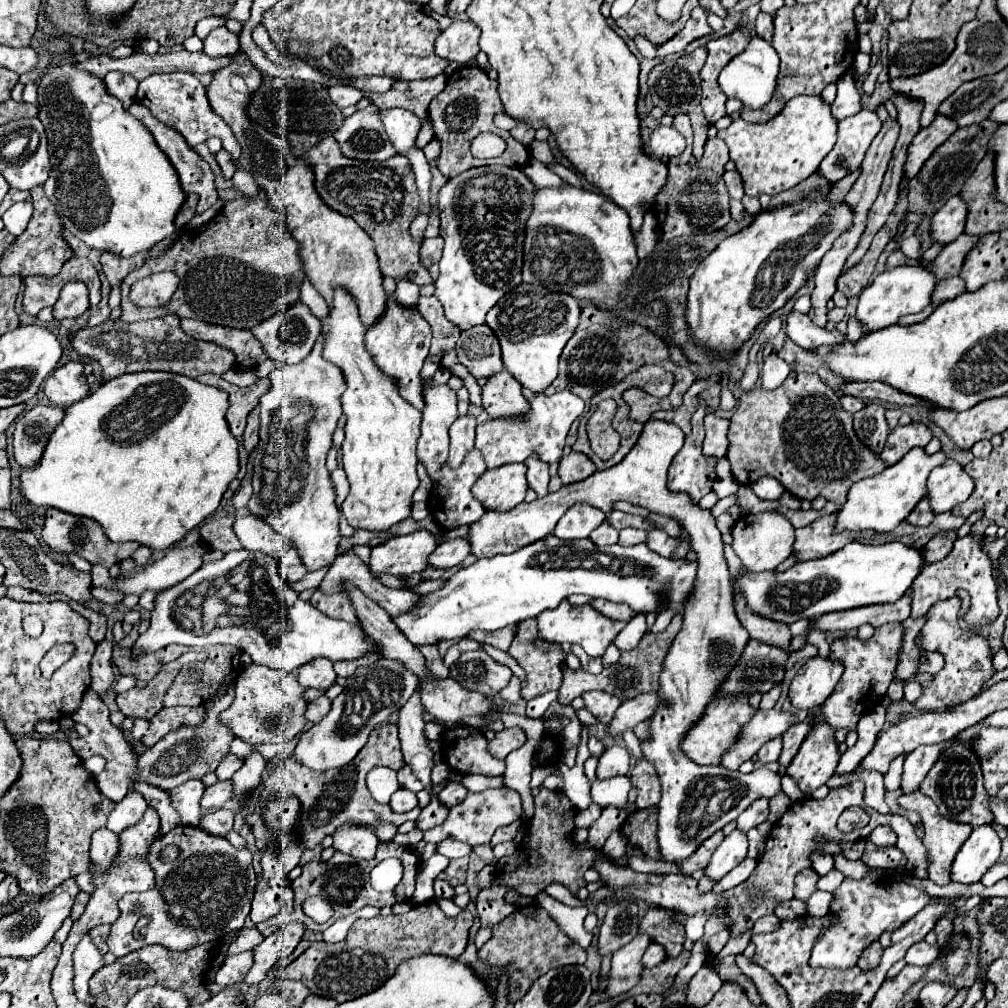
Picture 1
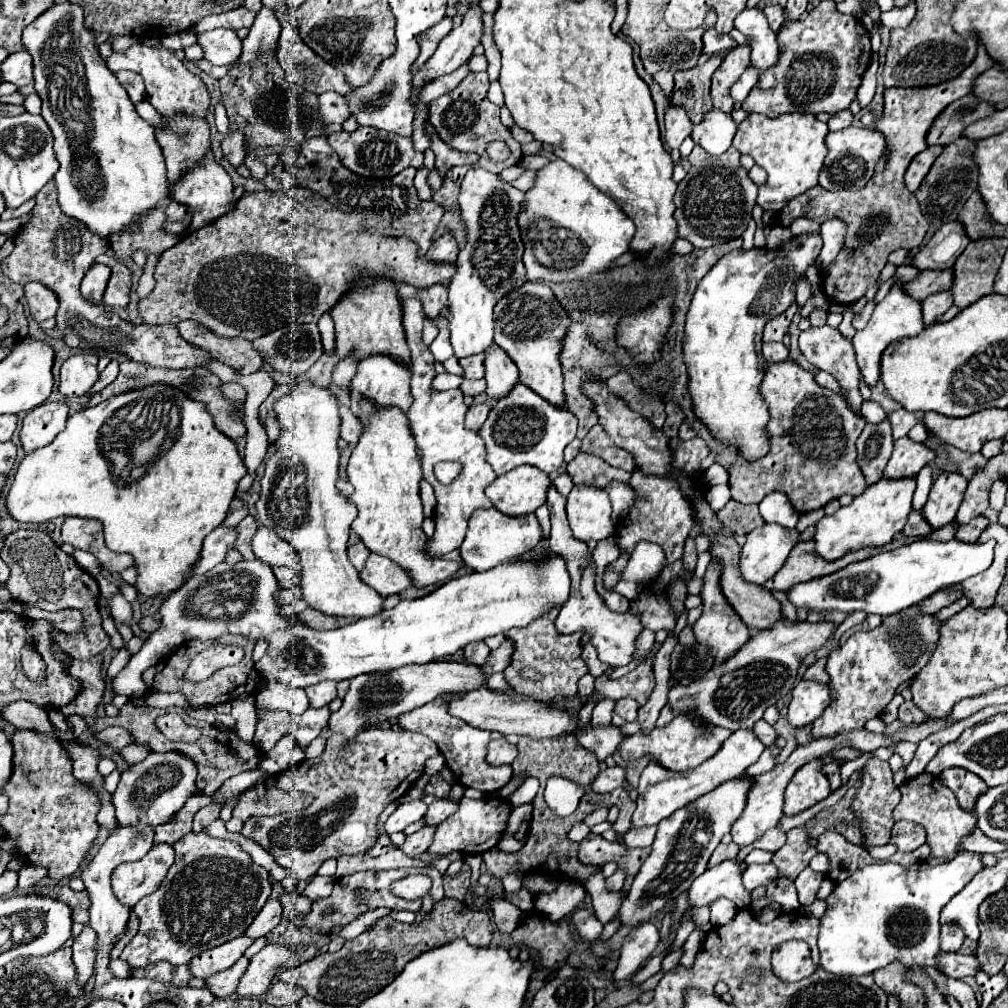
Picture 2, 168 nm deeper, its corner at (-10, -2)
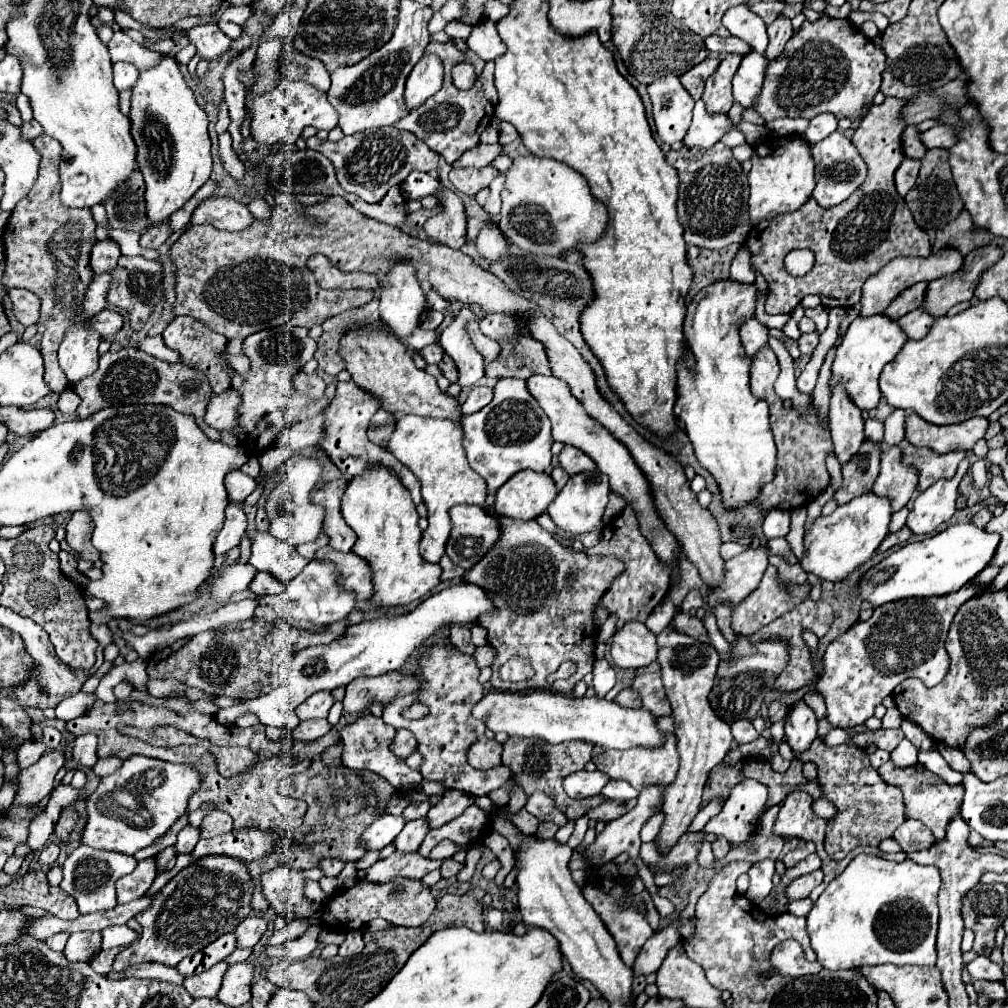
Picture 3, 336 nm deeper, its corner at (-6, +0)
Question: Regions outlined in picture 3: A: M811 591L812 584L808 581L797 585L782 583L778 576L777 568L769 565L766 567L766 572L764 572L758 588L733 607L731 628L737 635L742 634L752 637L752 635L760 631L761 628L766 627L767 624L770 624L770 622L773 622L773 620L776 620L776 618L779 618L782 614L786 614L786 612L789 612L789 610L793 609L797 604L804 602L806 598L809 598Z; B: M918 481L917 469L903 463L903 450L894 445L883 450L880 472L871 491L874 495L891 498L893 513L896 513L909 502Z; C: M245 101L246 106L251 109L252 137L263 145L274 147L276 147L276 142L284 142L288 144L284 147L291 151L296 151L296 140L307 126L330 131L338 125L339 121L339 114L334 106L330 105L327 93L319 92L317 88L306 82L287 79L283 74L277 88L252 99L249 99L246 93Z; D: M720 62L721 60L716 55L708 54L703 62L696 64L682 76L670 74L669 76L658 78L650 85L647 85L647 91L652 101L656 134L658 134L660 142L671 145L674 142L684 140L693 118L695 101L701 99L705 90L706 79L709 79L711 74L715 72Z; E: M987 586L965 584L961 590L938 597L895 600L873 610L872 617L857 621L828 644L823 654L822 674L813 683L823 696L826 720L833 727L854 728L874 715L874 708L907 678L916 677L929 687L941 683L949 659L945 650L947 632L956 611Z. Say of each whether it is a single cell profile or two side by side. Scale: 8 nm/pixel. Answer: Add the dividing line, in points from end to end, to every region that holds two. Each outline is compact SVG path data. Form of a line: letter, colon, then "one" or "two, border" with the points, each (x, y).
A: one
B: one
C: one
D: two, border (679, 77), (681, 85), (695, 100)
E: one

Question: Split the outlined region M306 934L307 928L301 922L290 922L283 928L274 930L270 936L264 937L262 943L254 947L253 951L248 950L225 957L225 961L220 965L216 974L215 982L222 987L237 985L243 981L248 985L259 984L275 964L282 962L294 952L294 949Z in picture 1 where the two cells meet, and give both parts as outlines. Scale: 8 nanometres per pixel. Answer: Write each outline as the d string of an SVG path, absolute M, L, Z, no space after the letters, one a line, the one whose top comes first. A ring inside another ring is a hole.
M290 922L264 937L261 944L253 949L253 966L244 978L245 984L257 985L267 976L275 964L285 960L298 946L307 928L301 922Z
M253 951L225 957L216 974L215 982L222 987L237 985L244 981L249 969L253 966Z

